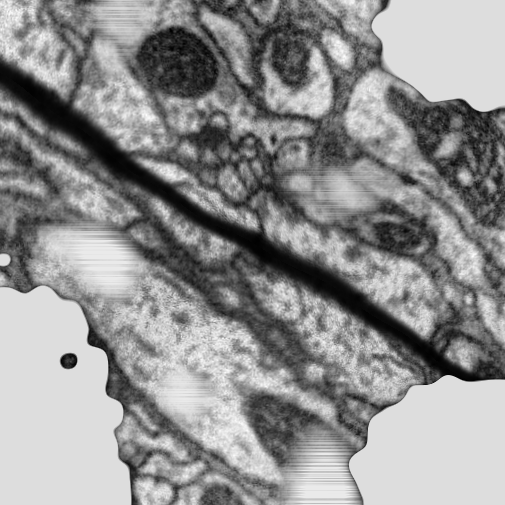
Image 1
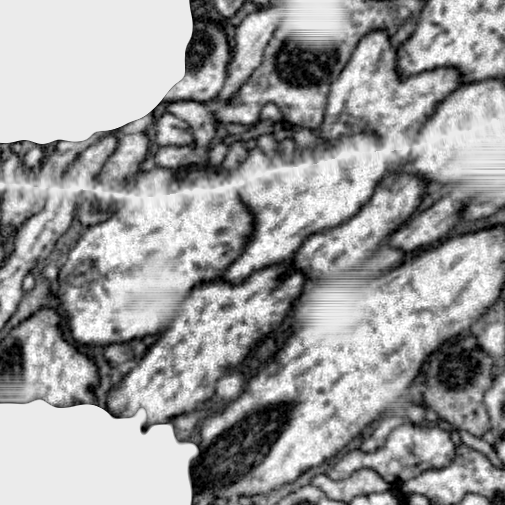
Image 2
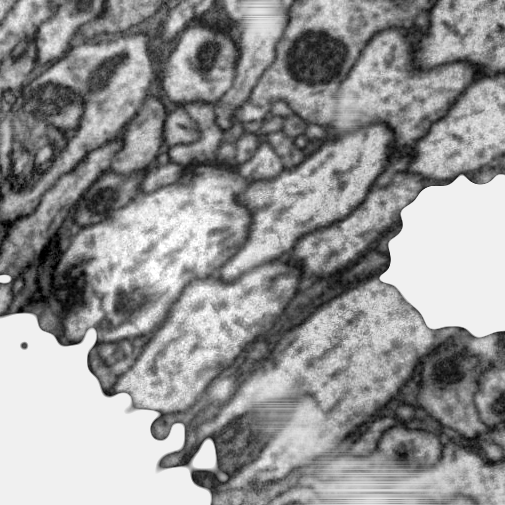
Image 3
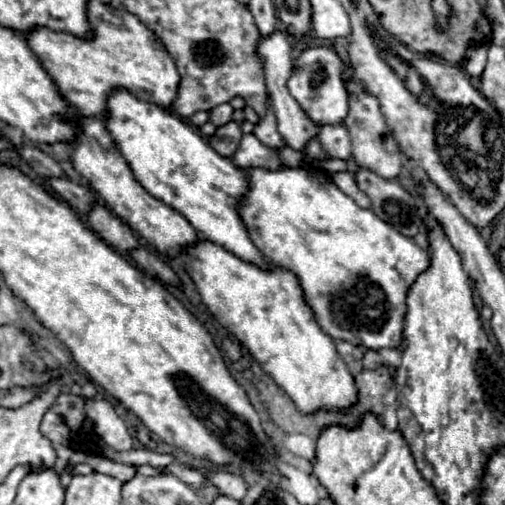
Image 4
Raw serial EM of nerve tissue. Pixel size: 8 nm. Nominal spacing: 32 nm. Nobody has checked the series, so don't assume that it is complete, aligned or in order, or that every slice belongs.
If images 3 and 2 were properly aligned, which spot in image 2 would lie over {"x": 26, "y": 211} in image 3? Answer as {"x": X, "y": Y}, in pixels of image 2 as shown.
{"x": 35, "y": 208}

